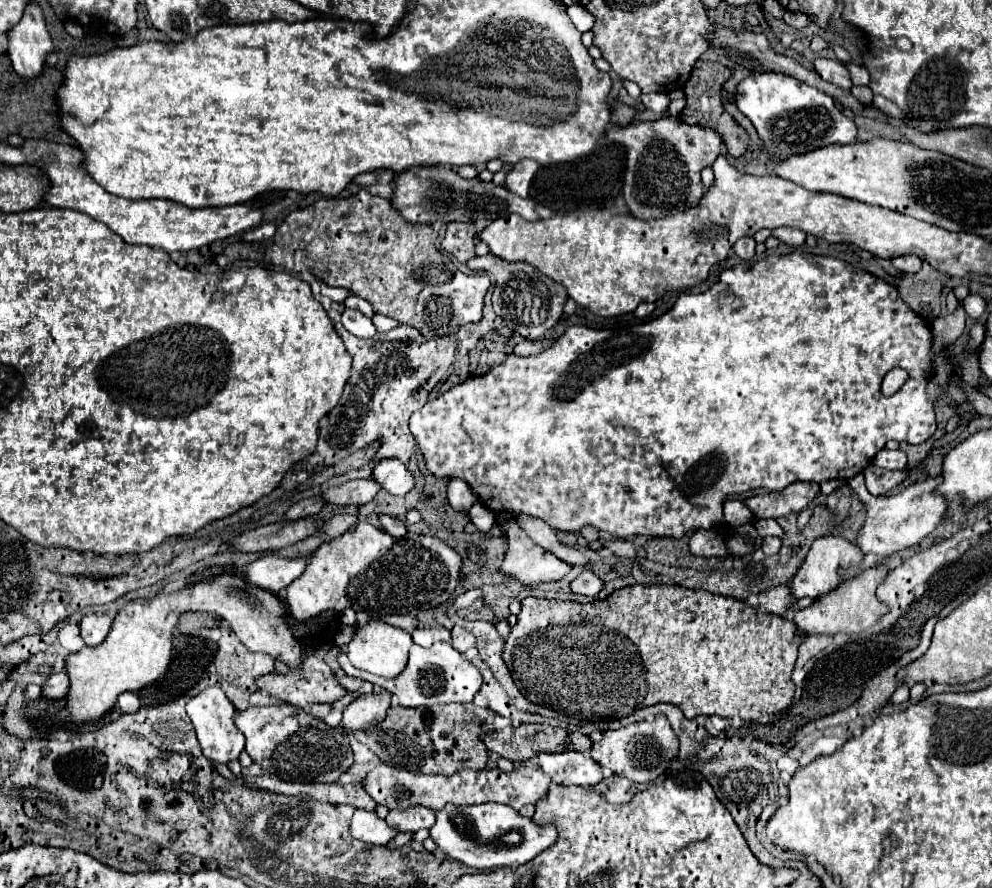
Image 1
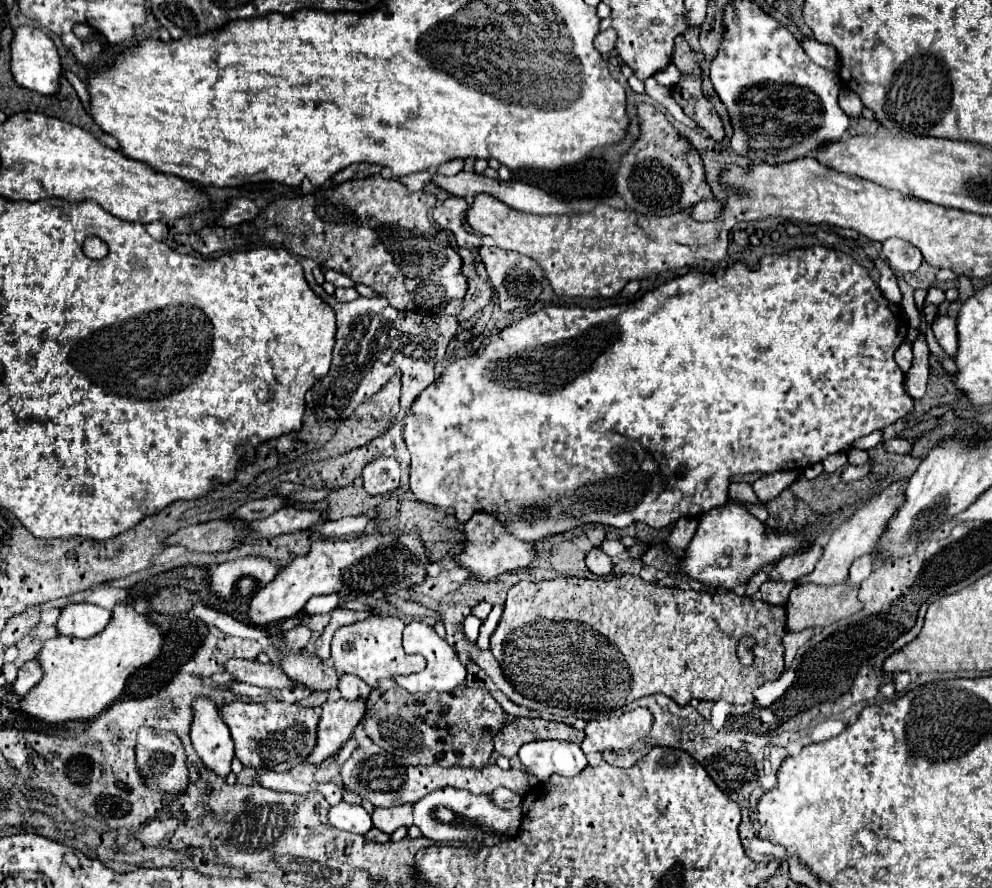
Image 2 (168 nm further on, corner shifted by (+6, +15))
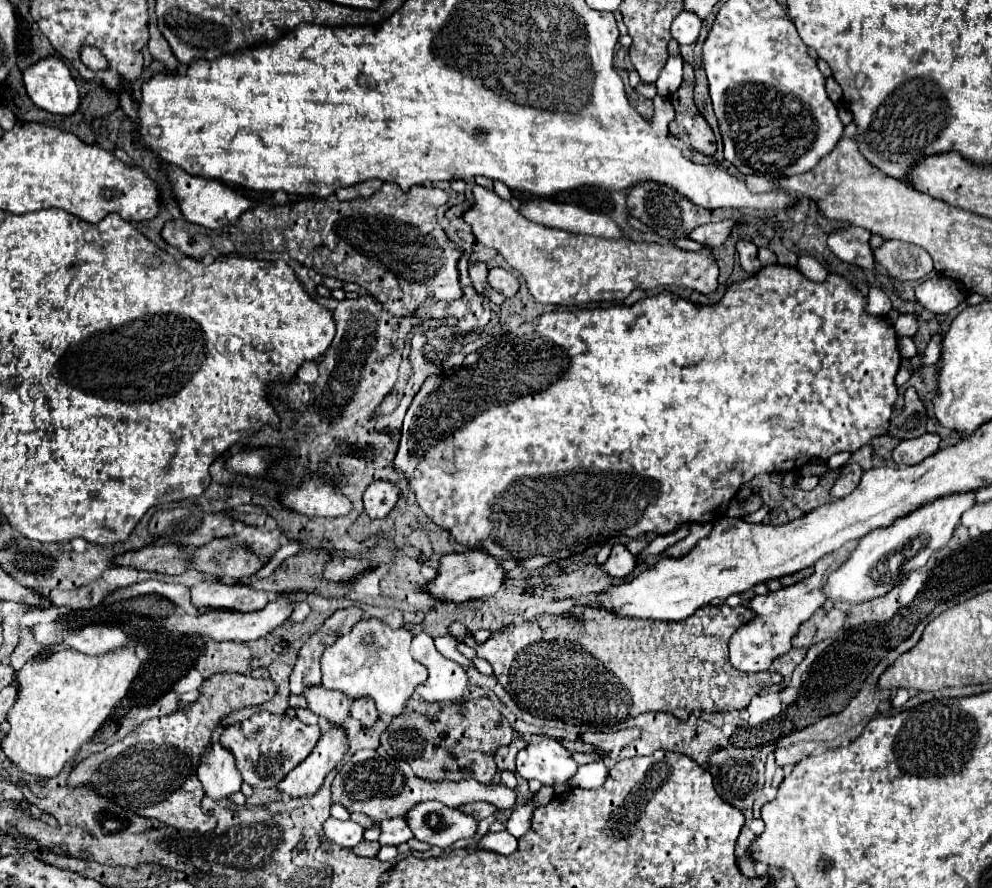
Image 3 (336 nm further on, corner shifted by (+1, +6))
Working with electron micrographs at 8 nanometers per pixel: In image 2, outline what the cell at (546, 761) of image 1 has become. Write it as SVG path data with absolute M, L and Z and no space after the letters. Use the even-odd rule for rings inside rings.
M538 740L528 742L518 752L524 768L534 774L540 782L546 782L552 774L560 774L566 778L578 776L586 766L586 754L574 742L558 742L558 740Z

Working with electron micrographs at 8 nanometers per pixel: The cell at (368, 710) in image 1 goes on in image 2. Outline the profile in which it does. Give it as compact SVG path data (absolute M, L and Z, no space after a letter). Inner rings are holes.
M326 700L322 704L322 718L318 724L318 746L306 762L318 764L334 756L348 742L364 712L366 700Z

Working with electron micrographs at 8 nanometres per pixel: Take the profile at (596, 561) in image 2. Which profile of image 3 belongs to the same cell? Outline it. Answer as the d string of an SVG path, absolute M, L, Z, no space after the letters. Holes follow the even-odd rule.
M617 543L613 549L611 549L611 555L607 559L605 565L601 565L603 571L607 571L609 575L613 577L627 577L637 565L637 559L635 555L629 553L629 549L621 543Z

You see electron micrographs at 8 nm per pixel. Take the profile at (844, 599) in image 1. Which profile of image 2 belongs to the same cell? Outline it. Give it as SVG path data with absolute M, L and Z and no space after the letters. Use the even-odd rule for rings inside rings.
M798 584L786 602L786 614L788 614L788 630L798 632L804 628L816 628L816 626L828 626L836 620L848 618L856 612L860 612L862 604L858 600L858 586L844 584L832 584L832 586L816 586L816 584Z

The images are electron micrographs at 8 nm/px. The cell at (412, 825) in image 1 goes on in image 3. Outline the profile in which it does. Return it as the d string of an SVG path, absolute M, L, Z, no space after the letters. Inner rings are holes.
M403 817L385 819L379 823L379 827L381 827L381 837L379 837L381 845L401 845L413 837Z

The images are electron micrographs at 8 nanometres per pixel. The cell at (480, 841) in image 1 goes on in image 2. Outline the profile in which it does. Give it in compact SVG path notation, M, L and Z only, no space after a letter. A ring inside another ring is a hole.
M438 788L414 804L414 824L422 834L434 842L468 842L476 836L504 836L514 838L522 824L522 802L512 810L498 808L492 794L474 796L458 788Z

